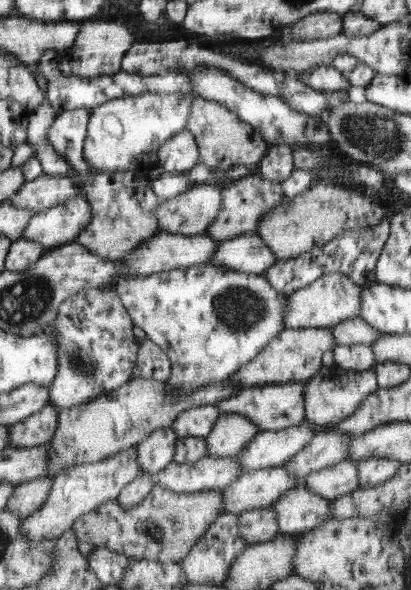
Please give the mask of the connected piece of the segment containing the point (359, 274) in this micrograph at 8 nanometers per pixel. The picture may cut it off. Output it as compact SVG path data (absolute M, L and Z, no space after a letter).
M383 218L374 227L363 227L355 233L344 231L344 234L340 234L338 238L332 239L323 247L313 248L295 259L277 260L275 266L268 268L268 272L264 273L263 276L279 292L284 292L284 294L288 295L312 284L314 280L321 277L321 271L323 273L342 273L352 282L356 282L356 284L360 284L363 287L370 286L377 282L375 276L376 263L379 262L390 232L391 222L386 218Z

